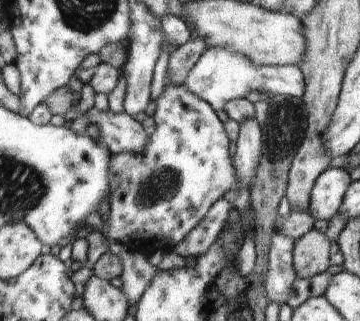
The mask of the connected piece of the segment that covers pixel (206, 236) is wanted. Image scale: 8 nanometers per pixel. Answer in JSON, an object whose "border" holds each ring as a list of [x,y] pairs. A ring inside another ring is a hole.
{"border":[[[221,198],[210,207],[208,214],[172,251],[183,258],[200,258],[223,233],[224,225],[229,219],[233,205]]]}

